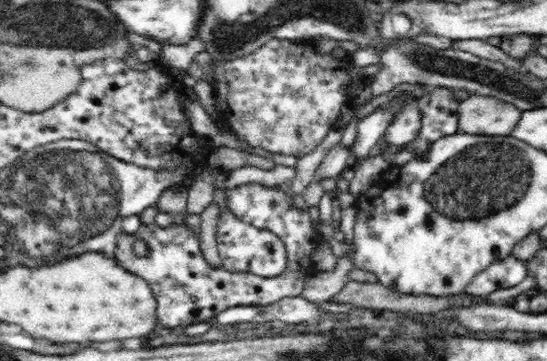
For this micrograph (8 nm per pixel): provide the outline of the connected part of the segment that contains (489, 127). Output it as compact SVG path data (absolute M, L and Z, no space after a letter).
M471 95L459 102L458 132L487 136L509 136L521 110L492 96Z

